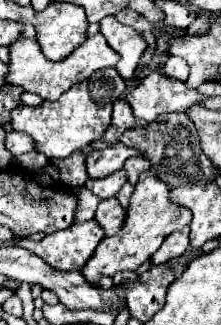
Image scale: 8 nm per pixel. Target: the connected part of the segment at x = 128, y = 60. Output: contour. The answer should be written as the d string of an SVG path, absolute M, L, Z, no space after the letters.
M106 16L100 22L100 32L104 34L110 48L120 56L116 70L122 78L130 80L138 68L142 54L146 52L146 40L130 26L122 26L114 16Z

